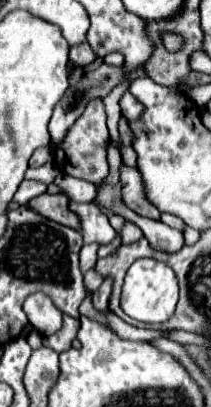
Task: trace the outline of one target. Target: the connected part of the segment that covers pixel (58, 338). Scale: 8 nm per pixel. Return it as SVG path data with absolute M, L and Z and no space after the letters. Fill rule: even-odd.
M64 315L62 330L47 337L43 337L43 345L61 353L69 350L72 347L72 341L77 336L77 331L80 328L79 319ZM64 346L64 348L62 348Z

